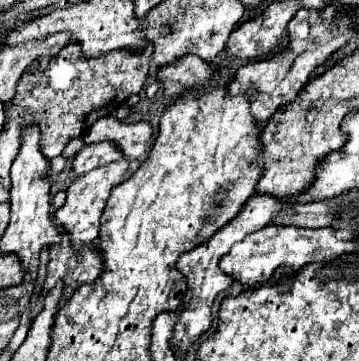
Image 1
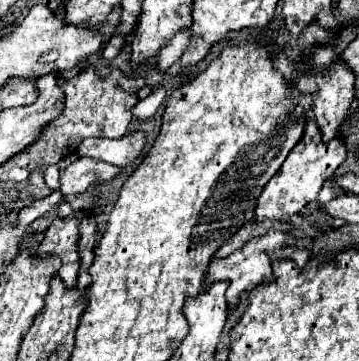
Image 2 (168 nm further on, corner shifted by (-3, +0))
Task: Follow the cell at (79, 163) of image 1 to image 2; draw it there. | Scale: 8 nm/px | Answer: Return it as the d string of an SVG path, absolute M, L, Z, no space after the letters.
M78 158L60 172L60 192L64 194L64 198L72 194L82 194L94 184L112 180L118 170L120 168L114 164L100 164L92 158Z

